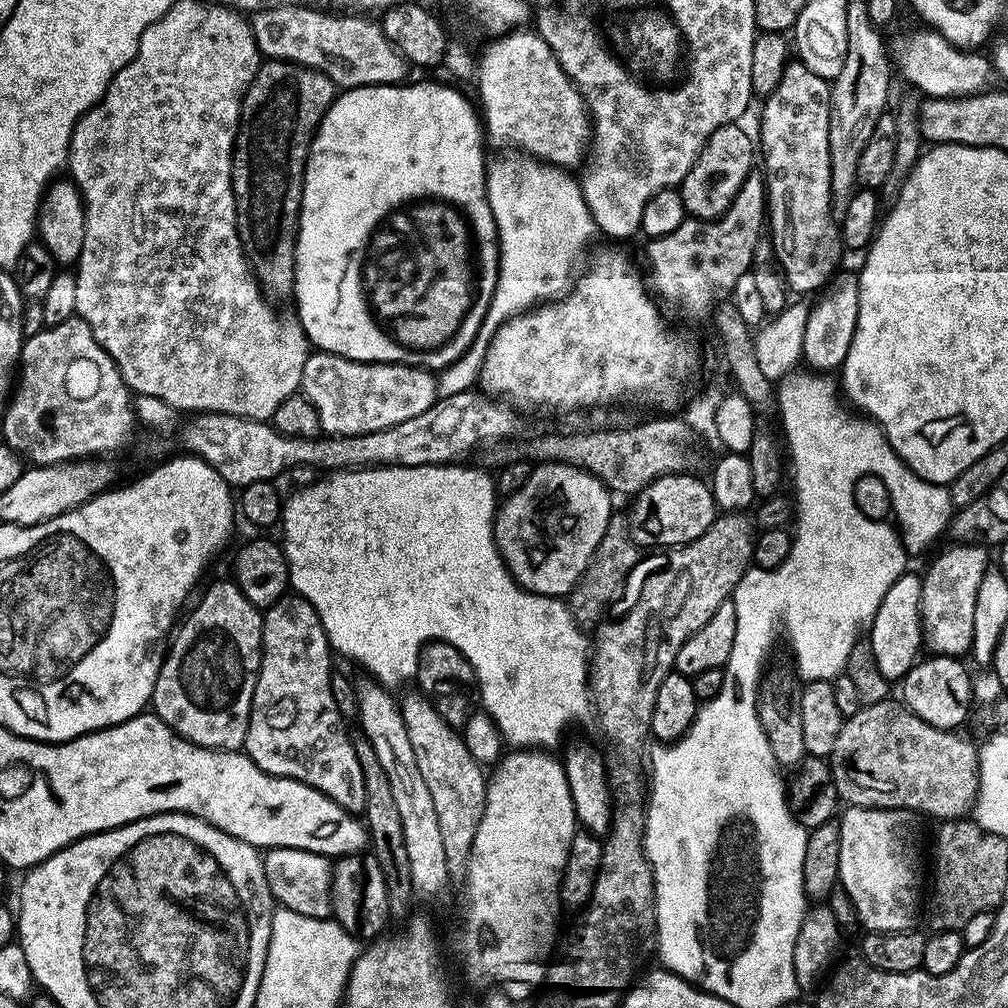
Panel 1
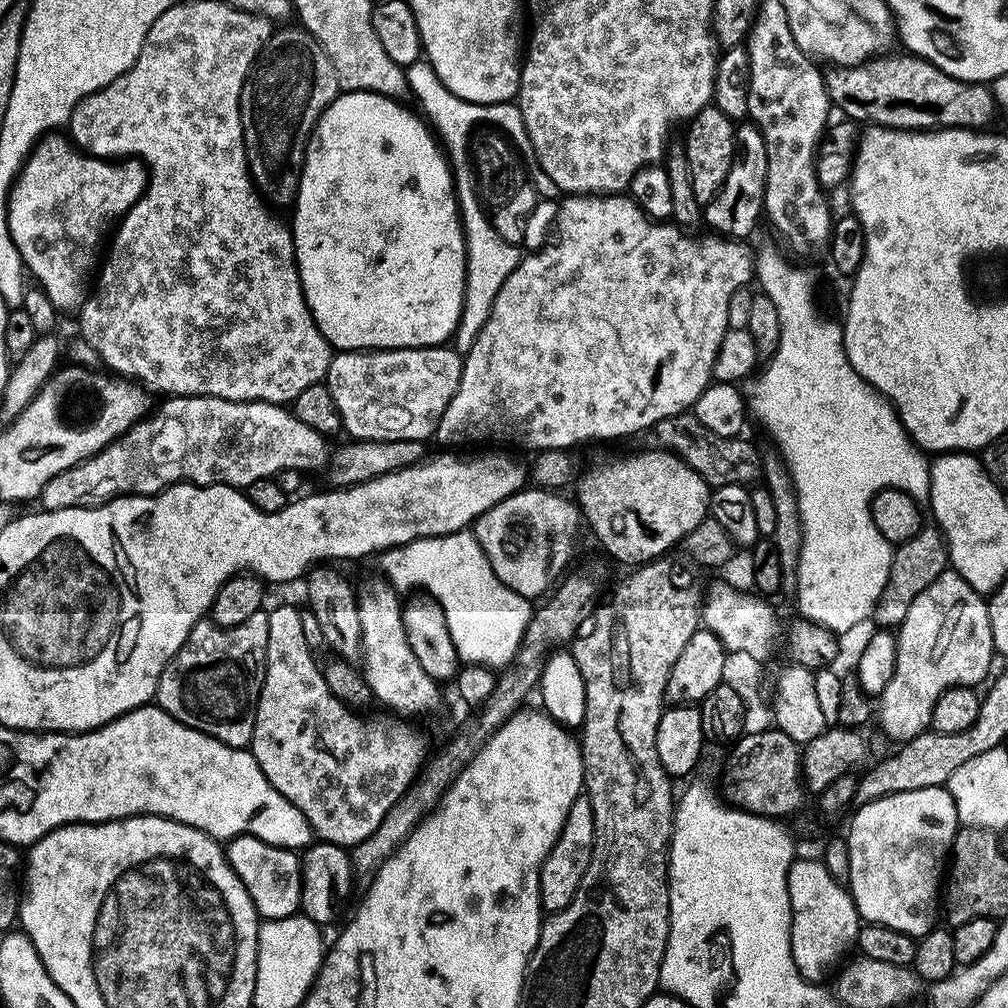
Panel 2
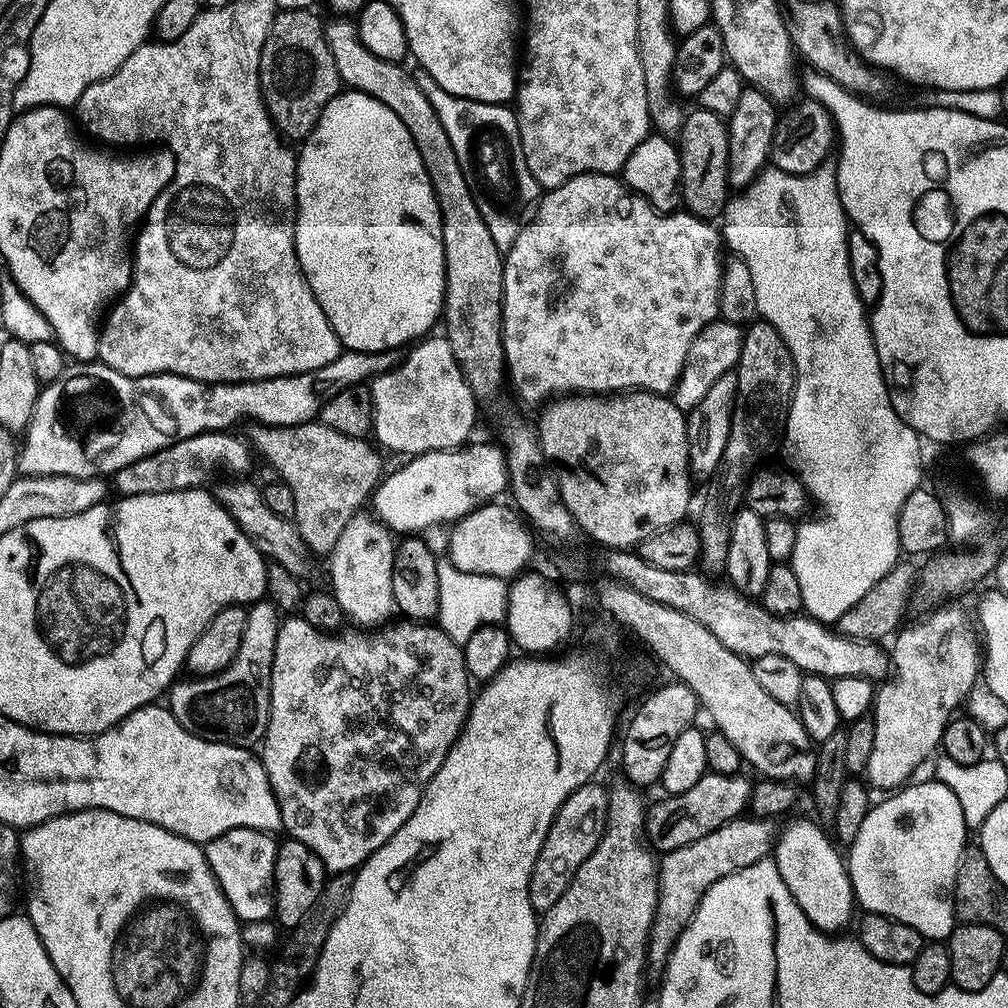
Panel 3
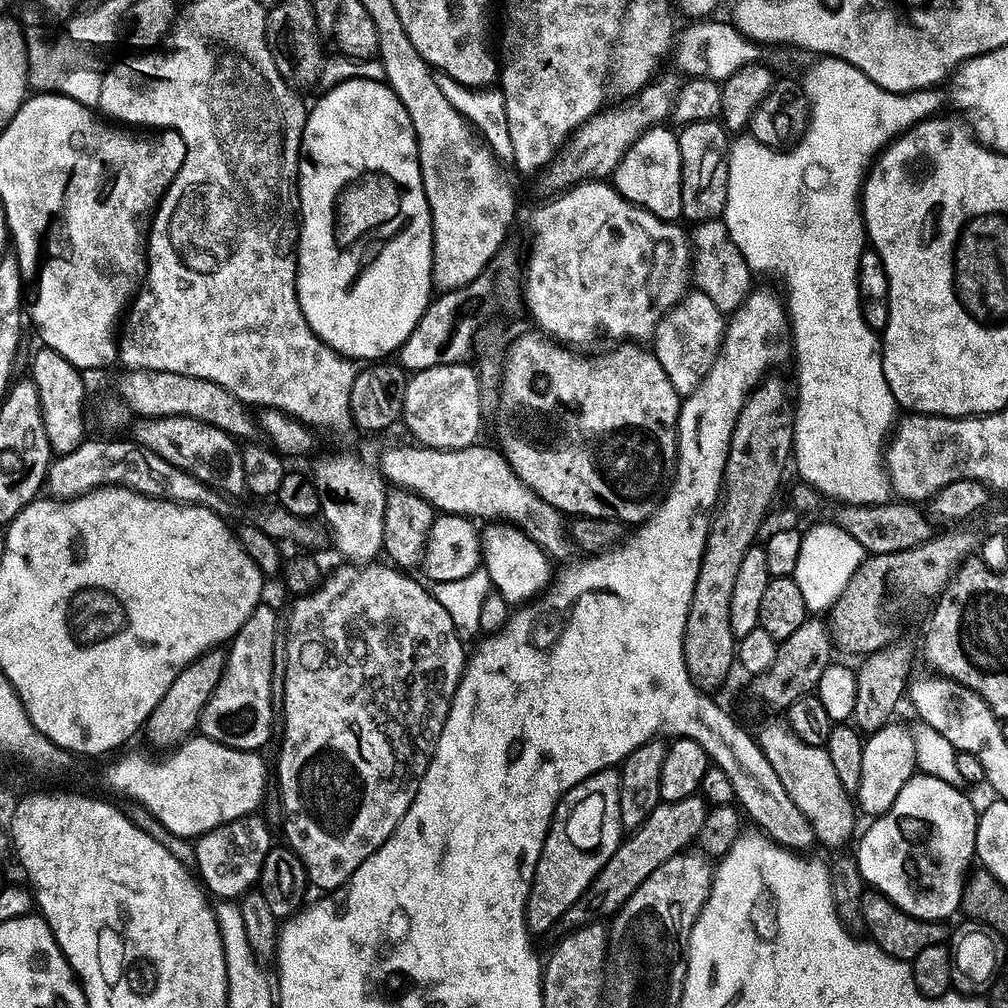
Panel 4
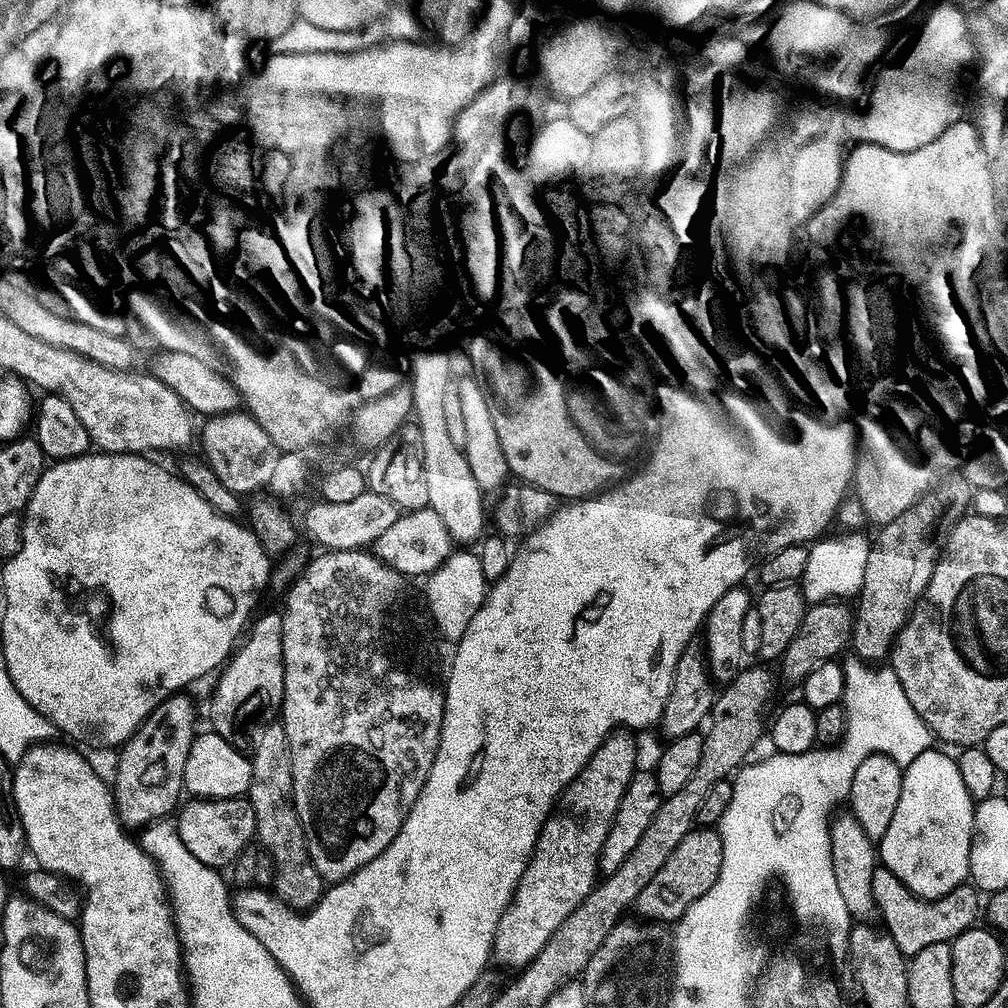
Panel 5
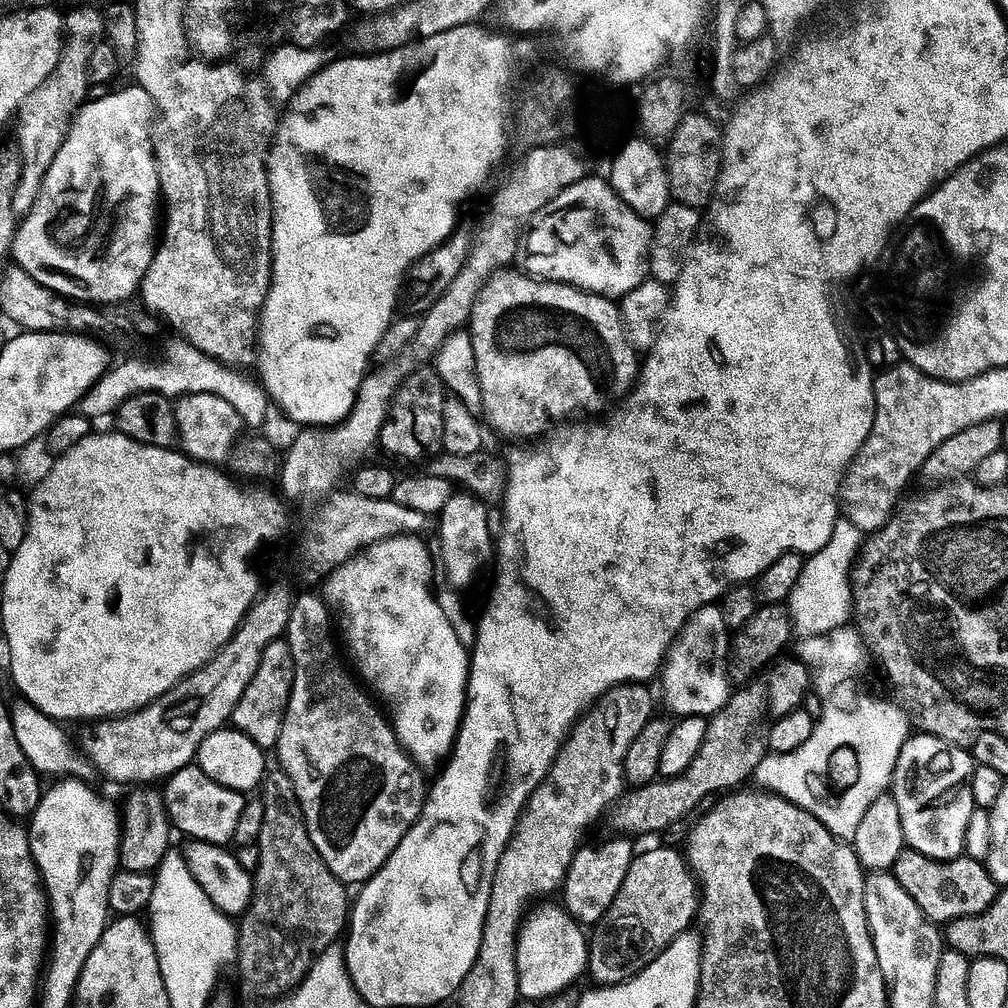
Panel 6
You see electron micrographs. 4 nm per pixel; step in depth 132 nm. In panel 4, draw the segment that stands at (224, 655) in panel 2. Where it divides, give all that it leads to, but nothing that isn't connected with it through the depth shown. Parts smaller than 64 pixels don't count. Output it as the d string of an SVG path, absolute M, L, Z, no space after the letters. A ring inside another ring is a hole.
M261 606L242 626L242 630L231 641L228 665L218 690L209 699L201 712L199 735L239 752L259 753L272 740L270 686L274 682L274 666L277 658L274 652L277 641L279 615L277 610Z

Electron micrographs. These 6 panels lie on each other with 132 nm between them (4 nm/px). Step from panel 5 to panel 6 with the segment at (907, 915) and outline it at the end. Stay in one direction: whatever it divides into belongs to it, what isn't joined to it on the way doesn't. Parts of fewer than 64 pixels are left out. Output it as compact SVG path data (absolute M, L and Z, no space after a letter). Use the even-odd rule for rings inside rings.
M905 850L895 864L894 875L902 890L906 890L906 894L910 894L914 902L918 902L926 919L937 926L947 926L958 918L970 918L982 914L996 901L998 885L994 882L994 878L981 861L972 860L967 854L958 860L931 860L917 852Z

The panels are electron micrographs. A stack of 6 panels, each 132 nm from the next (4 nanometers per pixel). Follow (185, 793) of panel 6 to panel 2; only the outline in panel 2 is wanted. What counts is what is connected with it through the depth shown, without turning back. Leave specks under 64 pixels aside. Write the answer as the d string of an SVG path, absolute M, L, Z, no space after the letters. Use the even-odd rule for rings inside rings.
M238 836L227 845L228 864L250 894L261 921L285 920L301 911L304 865L293 849L279 848L253 836Z

